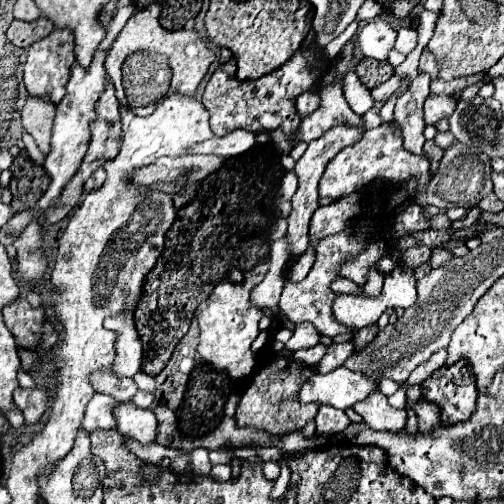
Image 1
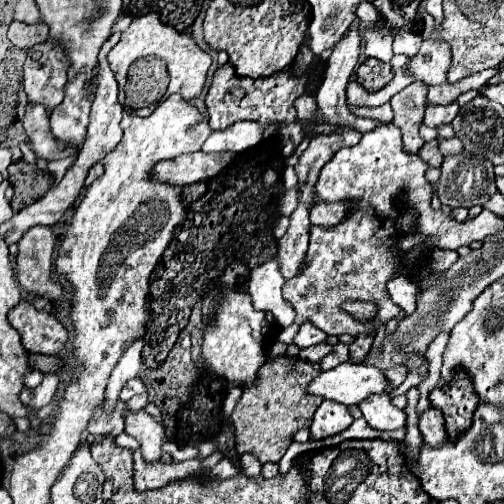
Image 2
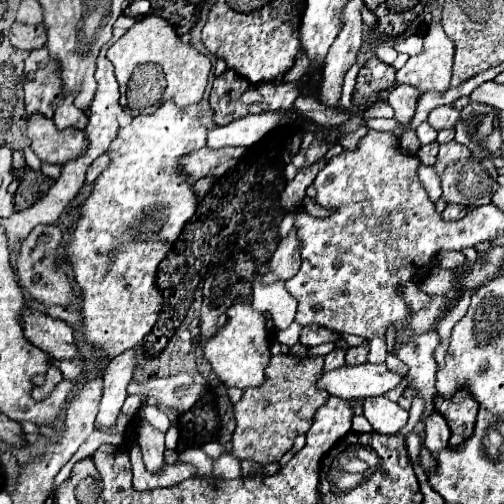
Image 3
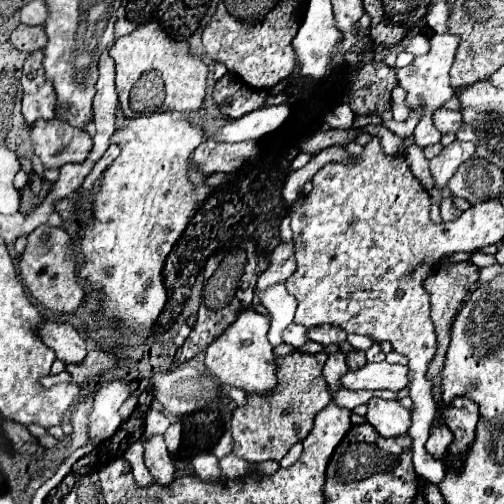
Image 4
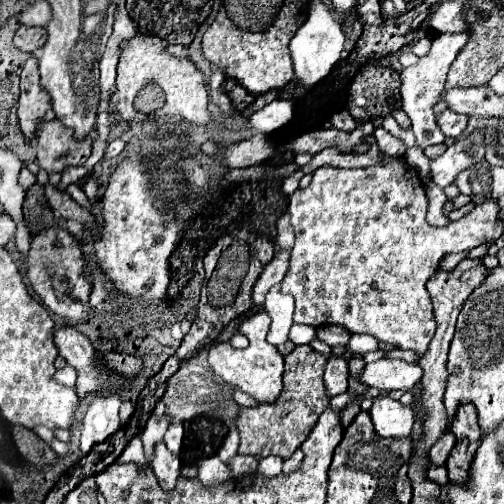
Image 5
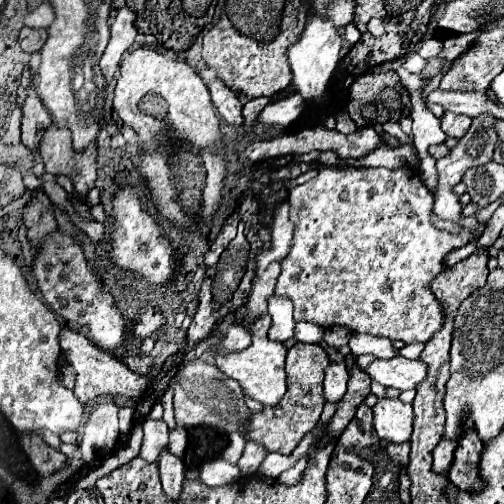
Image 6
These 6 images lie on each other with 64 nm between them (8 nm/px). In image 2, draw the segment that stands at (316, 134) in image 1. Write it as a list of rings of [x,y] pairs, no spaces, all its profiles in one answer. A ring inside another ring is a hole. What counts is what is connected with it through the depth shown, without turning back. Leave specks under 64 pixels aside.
[[[356,18],[350,26],[350,30],[346,32],[346,36],[336,44],[330,60],[328,60],[328,68],[326,68],[326,74],[324,74],[324,82],[316,94],[316,100],[318,100],[318,110],[316,110],[316,118],[314,118],[314,124],[330,124],[330,126],[348,126],[348,128],[354,128],[358,132],[368,132],[368,130],[374,130],[380,122],[376,120],[370,120],[370,118],[358,118],[350,112],[348,108],[348,102],[346,102],[346,84],[348,84],[348,78],[352,76],[354,72],[354,66],[358,62],[358,52],[360,52],[360,34],[358,34],[358,24],[360,20]]]

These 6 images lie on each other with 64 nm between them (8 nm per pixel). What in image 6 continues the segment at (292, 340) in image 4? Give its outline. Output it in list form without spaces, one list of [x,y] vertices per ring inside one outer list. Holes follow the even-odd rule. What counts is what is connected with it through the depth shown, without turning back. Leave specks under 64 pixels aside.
[[[298,322],[294,328],[294,338],[298,342],[320,342],[322,340],[322,328],[316,324],[308,324],[308,322]]]

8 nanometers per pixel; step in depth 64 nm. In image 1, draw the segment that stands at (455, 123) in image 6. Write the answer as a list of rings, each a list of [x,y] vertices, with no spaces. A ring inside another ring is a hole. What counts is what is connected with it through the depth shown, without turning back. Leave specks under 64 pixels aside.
[[[430,94],[424,102],[424,120],[426,124],[436,124],[442,118],[448,118],[456,108],[456,98],[446,94]]]

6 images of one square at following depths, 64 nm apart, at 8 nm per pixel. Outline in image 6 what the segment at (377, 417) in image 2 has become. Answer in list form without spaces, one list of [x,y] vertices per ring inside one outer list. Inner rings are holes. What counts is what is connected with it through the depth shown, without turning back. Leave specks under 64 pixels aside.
[[[382,398],[376,402],[372,410],[374,410],[374,430],[382,440],[390,440],[396,444],[410,440],[414,420],[412,404]]]

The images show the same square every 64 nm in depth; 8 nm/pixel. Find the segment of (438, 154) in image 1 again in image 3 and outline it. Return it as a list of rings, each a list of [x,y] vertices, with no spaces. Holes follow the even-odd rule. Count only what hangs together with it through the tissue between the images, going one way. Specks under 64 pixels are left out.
[[[438,142],[426,144],[418,150],[418,160],[420,160],[422,164],[434,166],[434,164],[436,164],[436,156],[438,156]]]

